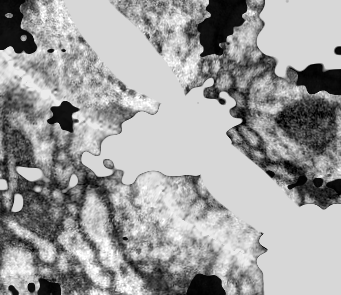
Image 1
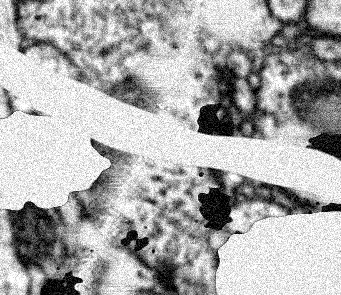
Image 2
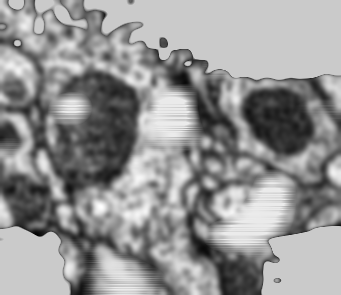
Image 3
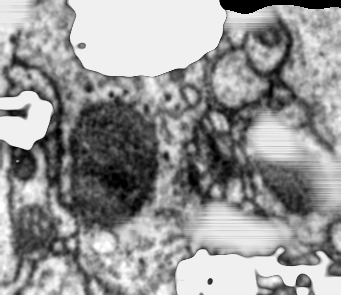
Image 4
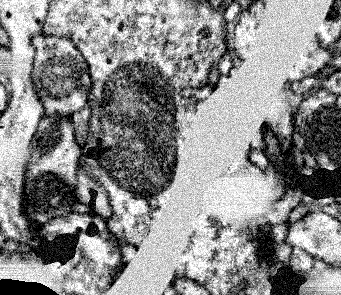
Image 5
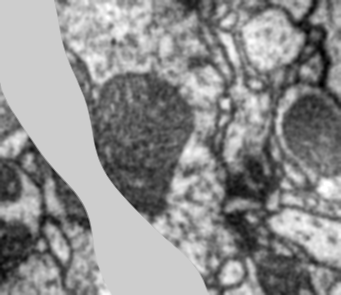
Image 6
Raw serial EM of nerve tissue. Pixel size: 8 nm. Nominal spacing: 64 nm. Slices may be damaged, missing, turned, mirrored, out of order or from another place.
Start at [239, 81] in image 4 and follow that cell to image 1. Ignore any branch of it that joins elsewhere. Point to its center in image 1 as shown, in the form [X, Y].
[245, 36]

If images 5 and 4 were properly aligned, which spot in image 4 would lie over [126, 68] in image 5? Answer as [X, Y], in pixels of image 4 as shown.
[98, 105]

